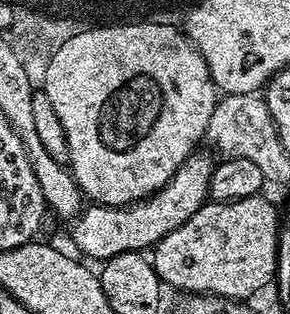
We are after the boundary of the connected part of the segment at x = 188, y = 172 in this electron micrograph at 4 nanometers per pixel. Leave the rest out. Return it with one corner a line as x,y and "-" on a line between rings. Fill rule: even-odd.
193,151
158,192
151,193
143,200
136,200
134,204
93,202
82,207
71,224
73,244
82,252
80,255
90,256
85,257
90,261
104,262
115,258
115,254
152,249
167,234
171,234
171,230
179,230
179,226
183,226
183,222
187,222
187,218
191,218
210,199
211,174
215,167
214,153
201,151

